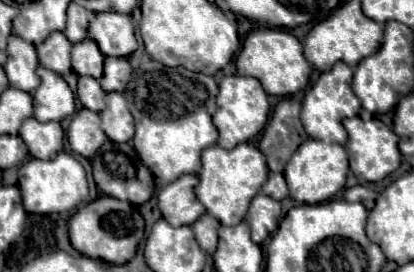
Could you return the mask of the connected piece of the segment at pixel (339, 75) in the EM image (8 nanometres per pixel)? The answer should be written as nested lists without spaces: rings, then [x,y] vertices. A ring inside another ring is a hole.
[[[339,61],[331,71],[321,73],[321,77],[315,81],[315,85],[305,93],[303,97],[303,127],[309,137],[325,141],[325,143],[347,143],[347,131],[343,127],[345,117],[355,117],[361,109],[361,103],[357,95],[351,89],[351,79],[353,79],[353,69]]]

